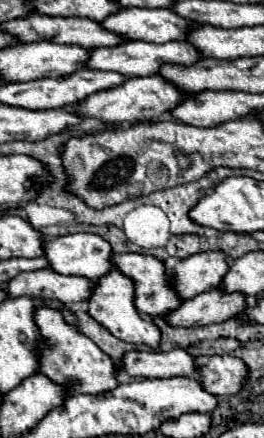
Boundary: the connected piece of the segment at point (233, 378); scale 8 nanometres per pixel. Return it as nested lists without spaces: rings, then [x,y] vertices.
[[[215,355],[207,365],[197,367],[197,375],[203,391],[223,397],[233,395],[241,389],[247,367],[241,363],[241,359],[233,359],[231,355]]]

